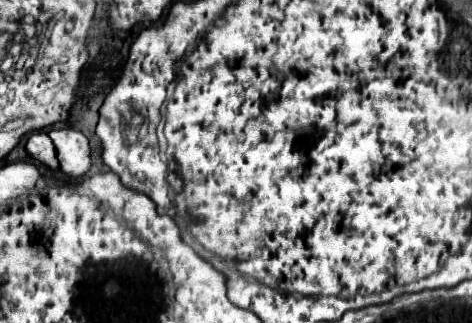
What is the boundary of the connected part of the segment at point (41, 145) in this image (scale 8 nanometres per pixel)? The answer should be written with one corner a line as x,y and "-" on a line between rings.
38,131
38,133
34,133
34,135
28,139
26,151
30,153
30,157
34,157
36,161
40,161
40,163
46,165
48,169
58,169
56,149
54,149
54,145
52,145
52,139
50,139
44,131

